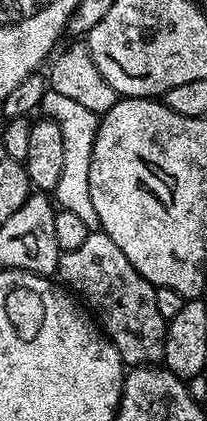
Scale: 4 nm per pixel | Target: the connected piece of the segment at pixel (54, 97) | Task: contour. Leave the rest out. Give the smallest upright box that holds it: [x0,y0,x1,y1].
[39,90,100,232]

